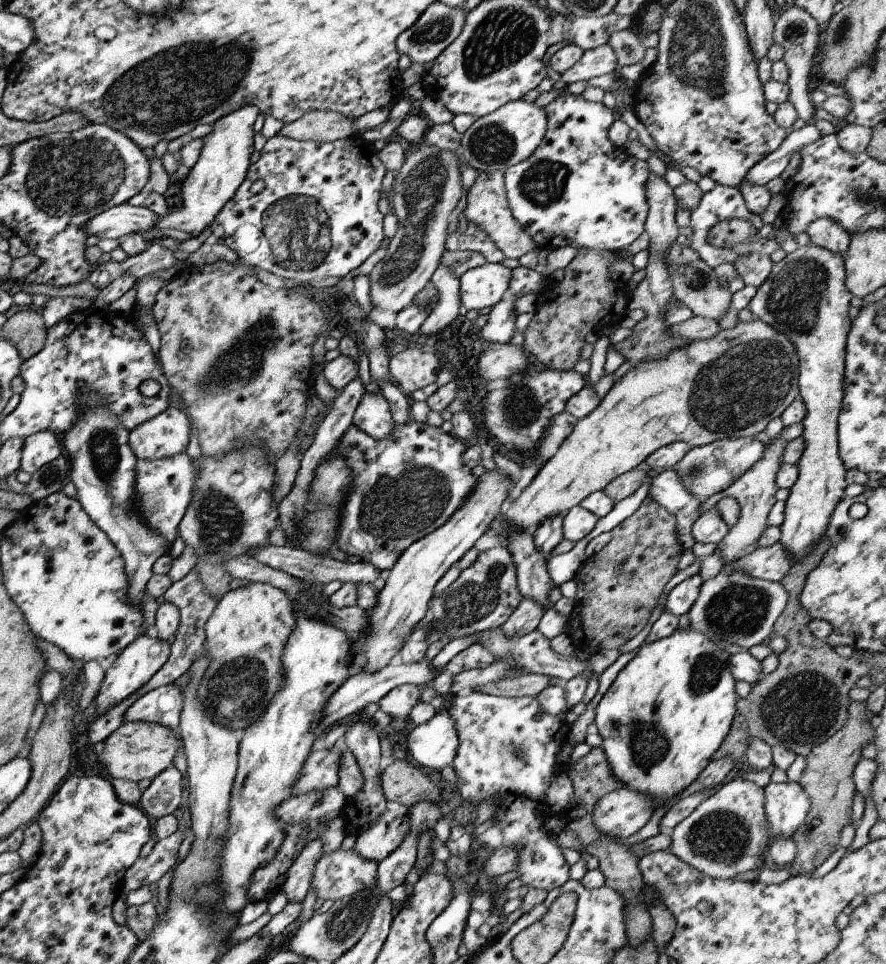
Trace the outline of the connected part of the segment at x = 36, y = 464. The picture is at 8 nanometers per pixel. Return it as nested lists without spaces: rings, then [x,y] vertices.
[[[35,432],[24,440],[20,458],[20,470],[28,474],[55,460],[61,452],[64,452],[63,446],[58,444],[53,432]]]

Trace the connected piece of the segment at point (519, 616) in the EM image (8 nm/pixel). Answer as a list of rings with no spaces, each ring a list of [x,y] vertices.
[[[521,598],[515,611],[511,612],[500,628],[503,630],[505,638],[509,638],[509,636],[519,638],[519,636],[532,632],[543,614],[543,608],[537,602],[533,602],[531,598],[527,598],[527,600]]]

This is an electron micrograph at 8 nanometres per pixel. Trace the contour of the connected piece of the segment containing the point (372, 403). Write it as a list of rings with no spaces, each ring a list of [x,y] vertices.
[[[364,392],[352,415],[352,425],[371,436],[373,440],[383,440],[393,428],[389,406],[381,394]]]

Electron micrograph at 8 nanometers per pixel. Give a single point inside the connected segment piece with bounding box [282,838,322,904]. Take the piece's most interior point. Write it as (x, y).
(297, 879)

